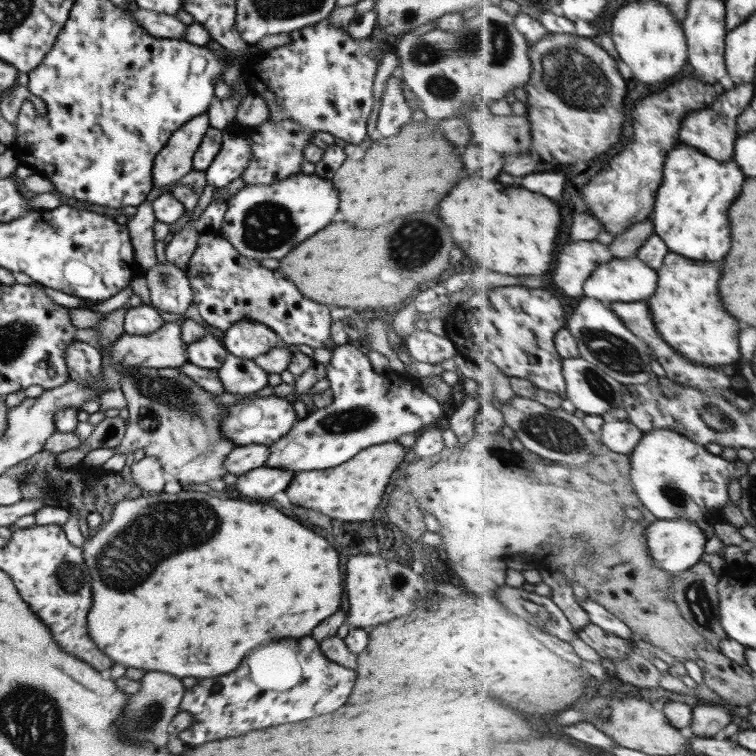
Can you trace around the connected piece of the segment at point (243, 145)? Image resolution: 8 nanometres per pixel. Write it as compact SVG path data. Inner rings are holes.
M233 121L222 131L222 144L219 153L213 158L211 165L204 170L205 180L209 182L213 188L222 188L226 184L229 184L229 182L241 176L241 171L246 167L250 152L248 146L249 140L247 140L245 134L241 134L236 130L238 126L239 124Z

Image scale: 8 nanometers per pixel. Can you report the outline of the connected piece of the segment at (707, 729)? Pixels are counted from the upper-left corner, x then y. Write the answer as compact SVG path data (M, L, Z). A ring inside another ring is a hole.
M698 703L693 710L693 722L688 729L690 735L701 738L721 736L723 728L731 724L729 712L717 704Z

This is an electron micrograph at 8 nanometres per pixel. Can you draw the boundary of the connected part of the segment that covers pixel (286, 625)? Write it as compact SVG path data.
M181 490L174 494L149 493L137 498L123 499L116 502L111 509L108 521L100 524L91 532L91 537L84 539L81 545L85 566L91 574L91 608L87 614L87 634L93 644L107 654L113 662L125 664L129 668L139 670L157 670L177 678L193 676L193 678L211 678L219 674L227 674L239 666L243 656L249 654L251 648L267 644L279 638L299 638L307 636L321 620L331 616L341 602L341 574L339 560L335 550L323 542L321 536L303 528L295 520L283 516L279 510L265 504L249 504L241 500L227 500L213 494L193 490Z

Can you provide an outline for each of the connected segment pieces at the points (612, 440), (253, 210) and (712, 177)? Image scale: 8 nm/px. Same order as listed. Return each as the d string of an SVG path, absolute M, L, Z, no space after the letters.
M606 419L600 437L612 451L630 455L637 447L637 443L641 441L643 432L629 420Z
M299 173L273 184L243 186L227 199L219 234L244 257L280 259L293 246L325 228L337 212L337 190L325 178Z
M682 143L670 153L665 167L667 178L663 180L663 190L659 190L659 202L655 204L655 214L651 216L655 222L654 234L671 246L671 252L683 254L685 258L707 262L723 260L731 250L731 226L727 214L731 204L739 198L743 182L747 179L743 168L735 160L722 162Z

